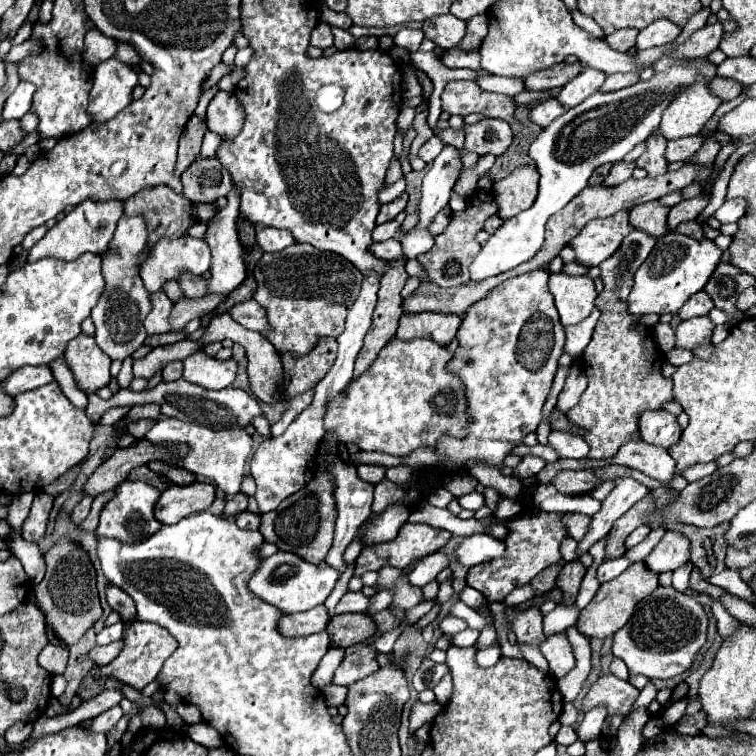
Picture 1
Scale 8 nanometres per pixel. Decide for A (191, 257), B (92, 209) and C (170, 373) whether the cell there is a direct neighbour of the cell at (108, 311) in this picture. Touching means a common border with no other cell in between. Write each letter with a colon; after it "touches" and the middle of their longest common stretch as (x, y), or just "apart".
A: touches (142, 281)
B: touches (112, 235)
C: apart

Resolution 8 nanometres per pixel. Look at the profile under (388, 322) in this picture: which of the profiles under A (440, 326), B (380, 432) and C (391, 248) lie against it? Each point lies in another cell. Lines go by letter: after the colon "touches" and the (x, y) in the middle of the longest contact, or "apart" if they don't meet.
A: touches (398, 325)
B: touches (375, 358)
C: touches (396, 258)

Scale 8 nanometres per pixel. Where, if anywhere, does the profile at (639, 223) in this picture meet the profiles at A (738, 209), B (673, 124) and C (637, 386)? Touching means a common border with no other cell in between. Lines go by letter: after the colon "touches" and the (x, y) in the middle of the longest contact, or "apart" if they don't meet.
A: apart
B: apart
C: touches (645, 232)

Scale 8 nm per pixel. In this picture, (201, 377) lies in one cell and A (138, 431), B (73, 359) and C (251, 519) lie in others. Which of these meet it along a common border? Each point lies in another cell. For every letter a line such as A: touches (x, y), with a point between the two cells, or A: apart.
A: apart
B: apart
C: apart

